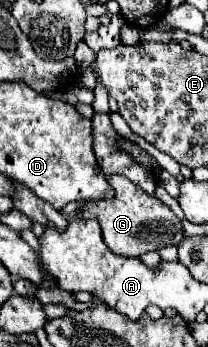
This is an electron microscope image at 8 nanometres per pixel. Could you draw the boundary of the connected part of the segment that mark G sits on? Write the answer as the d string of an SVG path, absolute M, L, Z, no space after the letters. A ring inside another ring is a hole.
M110 175L108 183L114 187L116 197L88 203L80 219L98 219L102 227L102 237L112 253L122 257L140 257L142 253L158 251L166 245L178 245L184 239L182 221L156 195L144 193L140 187L136 187L122 175Z

